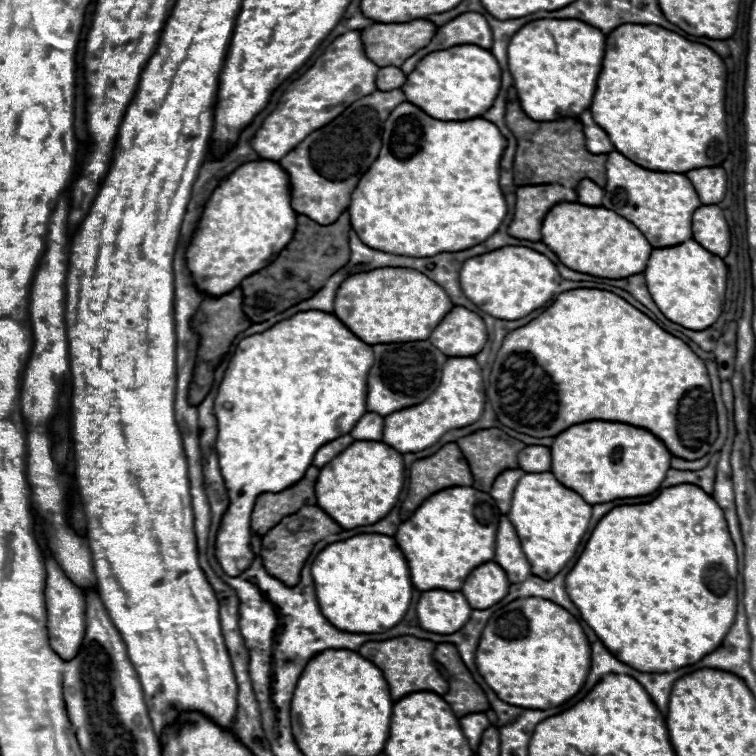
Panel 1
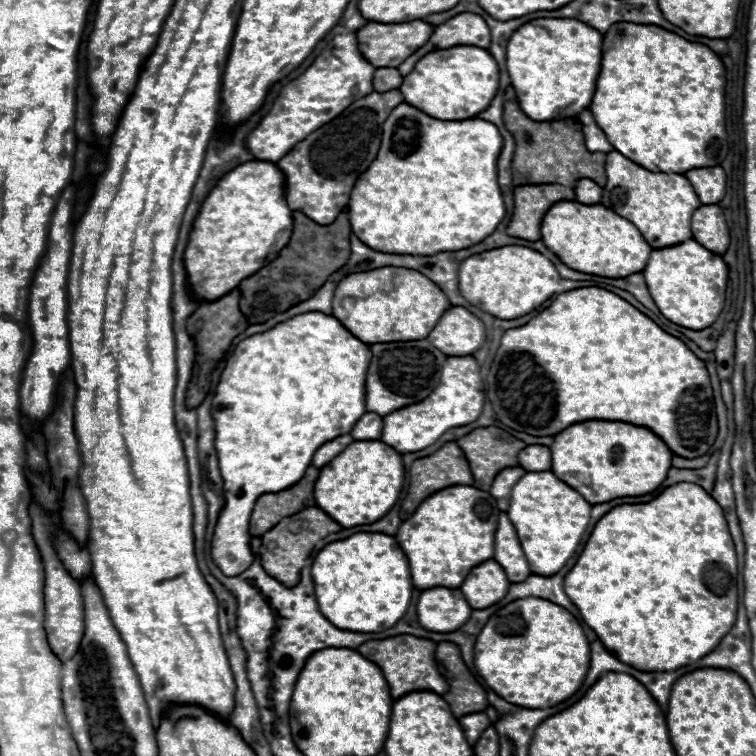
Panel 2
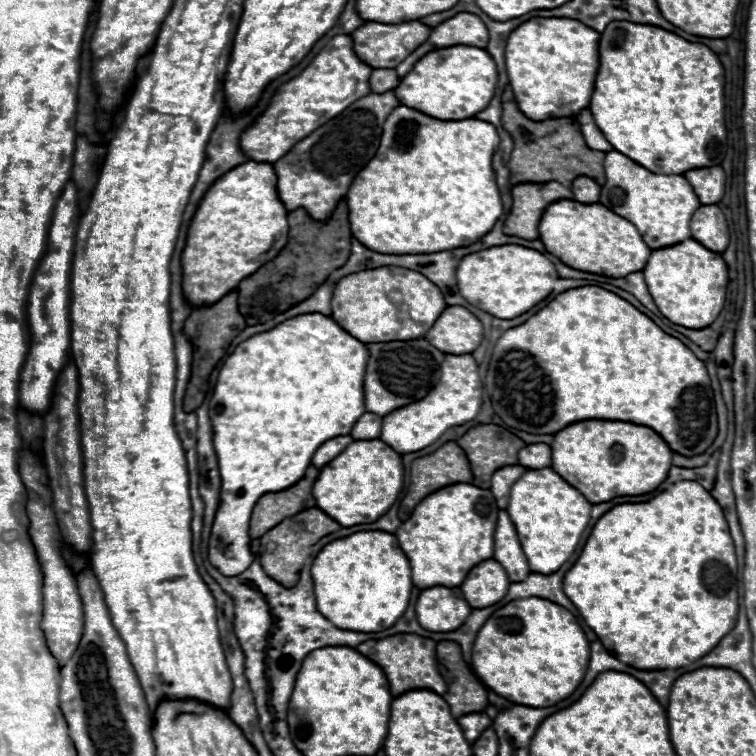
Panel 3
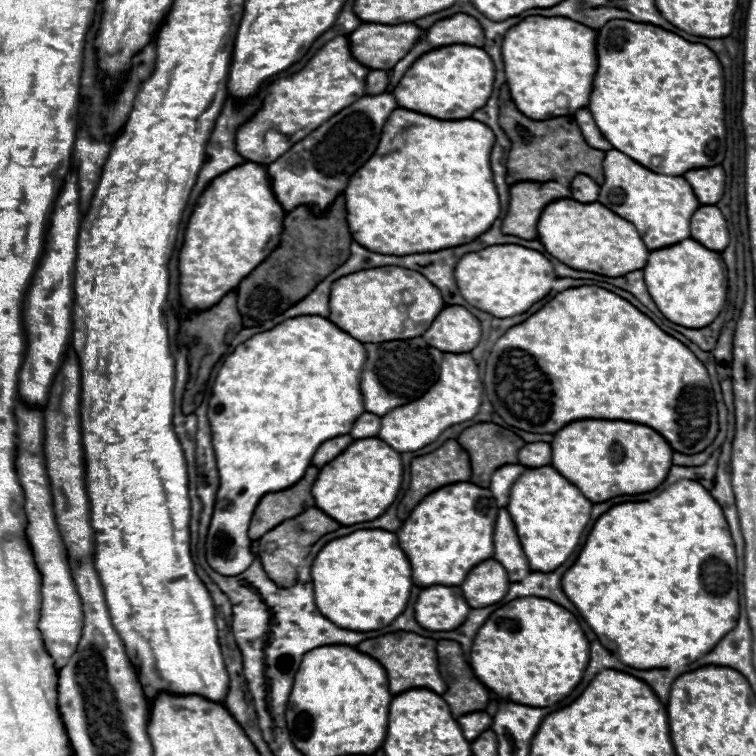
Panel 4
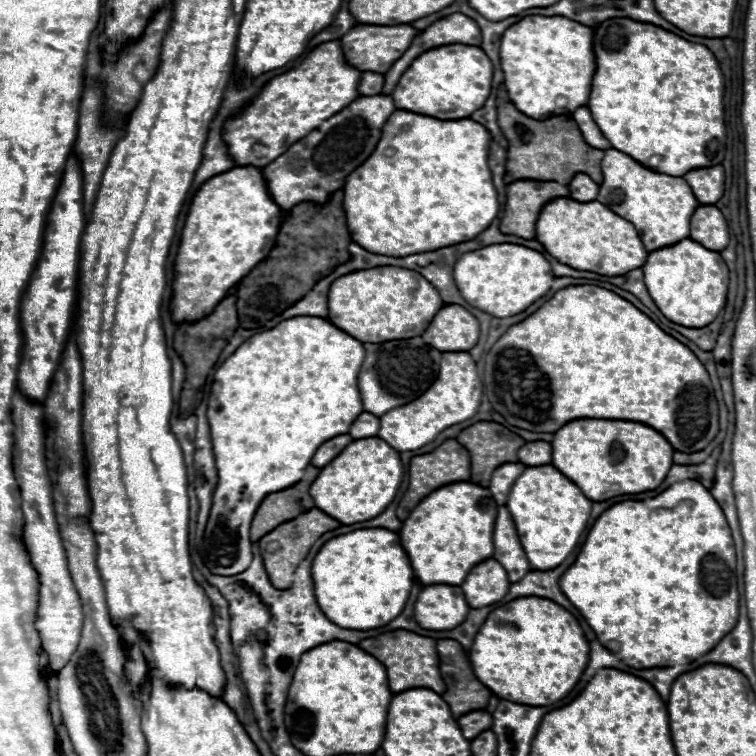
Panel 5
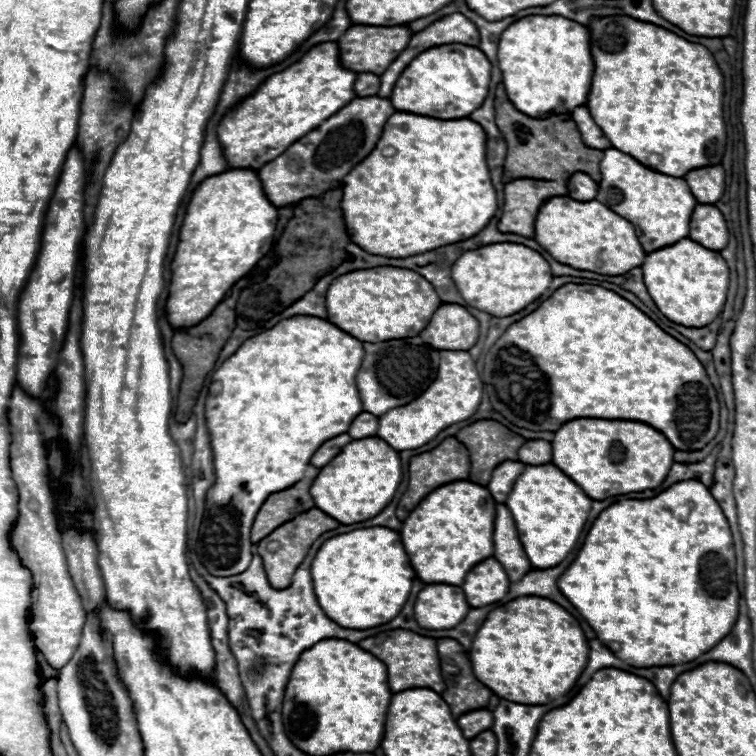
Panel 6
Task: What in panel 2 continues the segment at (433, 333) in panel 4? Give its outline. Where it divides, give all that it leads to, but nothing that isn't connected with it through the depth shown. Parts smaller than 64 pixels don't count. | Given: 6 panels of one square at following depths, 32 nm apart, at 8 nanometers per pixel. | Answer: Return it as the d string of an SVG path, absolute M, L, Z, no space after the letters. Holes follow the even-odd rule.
M454 306L440 318L428 342L440 348L446 356L472 356L486 342L484 322L462 306Z

